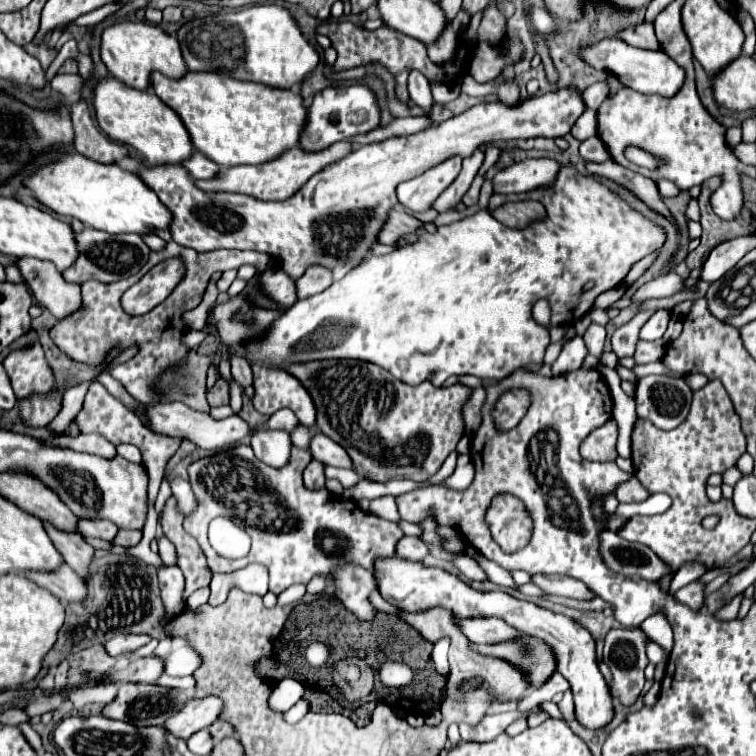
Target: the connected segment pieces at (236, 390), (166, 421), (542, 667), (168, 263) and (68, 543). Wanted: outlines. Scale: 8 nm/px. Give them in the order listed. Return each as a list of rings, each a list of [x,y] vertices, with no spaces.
[[[230,382],[230,406],[232,410],[238,414],[240,408],[242,408],[242,394],[244,394],[244,388],[238,386],[236,382]]]
[[[170,402],[170,404],[152,404],[152,406],[144,406],[142,414],[148,418],[148,428],[156,434],[166,434],[166,436],[180,436],[180,438],[190,438],[198,448],[210,450],[210,452],[218,452],[224,446],[230,448],[234,444],[238,444],[246,432],[248,432],[248,424],[232,414],[230,418],[224,420],[214,420],[210,414],[202,414],[196,412],[192,408],[188,408],[182,402]]]
[[[524,636],[522,642],[496,642],[496,644],[470,644],[478,654],[490,654],[494,658],[502,658],[514,662],[514,666],[522,666],[526,670],[526,678],[530,678],[530,688],[536,690],[550,680],[556,672],[556,662],[550,646],[546,642]]]
[[[168,258],[146,272],[134,286],[122,294],[122,308],[130,316],[148,314],[154,306],[162,304],[178,282],[184,278],[186,266],[182,258]]]
[[[44,522],[44,526],[46,526],[50,540],[54,542],[56,550],[62,554],[64,562],[74,572],[78,572],[80,578],[86,578],[88,576],[88,564],[92,562],[92,556],[94,556],[94,548],[90,544],[86,544],[82,540],[82,536],[76,532],[54,530],[54,526],[50,526],[50,522]]]

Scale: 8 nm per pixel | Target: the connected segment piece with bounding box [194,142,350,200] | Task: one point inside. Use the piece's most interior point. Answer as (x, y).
(278, 180)

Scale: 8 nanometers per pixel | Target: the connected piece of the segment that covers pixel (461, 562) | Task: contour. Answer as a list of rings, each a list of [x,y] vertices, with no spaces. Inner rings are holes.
[[[452,556],[452,562],[456,564],[456,568],[458,568],[466,578],[478,580],[478,582],[488,580],[486,572],[484,572],[472,558],[468,558],[468,556]]]

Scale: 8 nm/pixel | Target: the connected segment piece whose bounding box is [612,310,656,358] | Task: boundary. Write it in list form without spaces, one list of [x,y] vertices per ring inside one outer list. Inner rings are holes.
[[[640,310],[628,324],[624,324],[622,328],[618,328],[612,336],[612,350],[618,358],[624,356],[632,356],[636,350],[636,342],[638,342],[638,332],[640,326],[654,314],[656,310]]]

